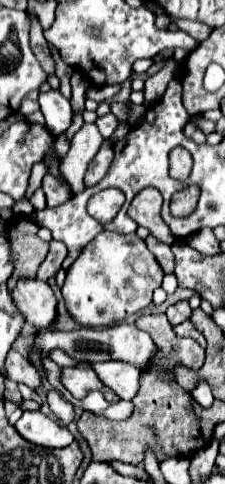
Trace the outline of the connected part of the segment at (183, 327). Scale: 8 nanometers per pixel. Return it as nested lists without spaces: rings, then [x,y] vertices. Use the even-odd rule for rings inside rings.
[[[185,321],[185,323],[181,323],[181,325],[177,325],[175,327],[175,333],[179,335],[179,337],[193,337],[201,347],[205,347],[207,343],[205,343],[205,337],[193,327],[193,323],[191,321]]]

